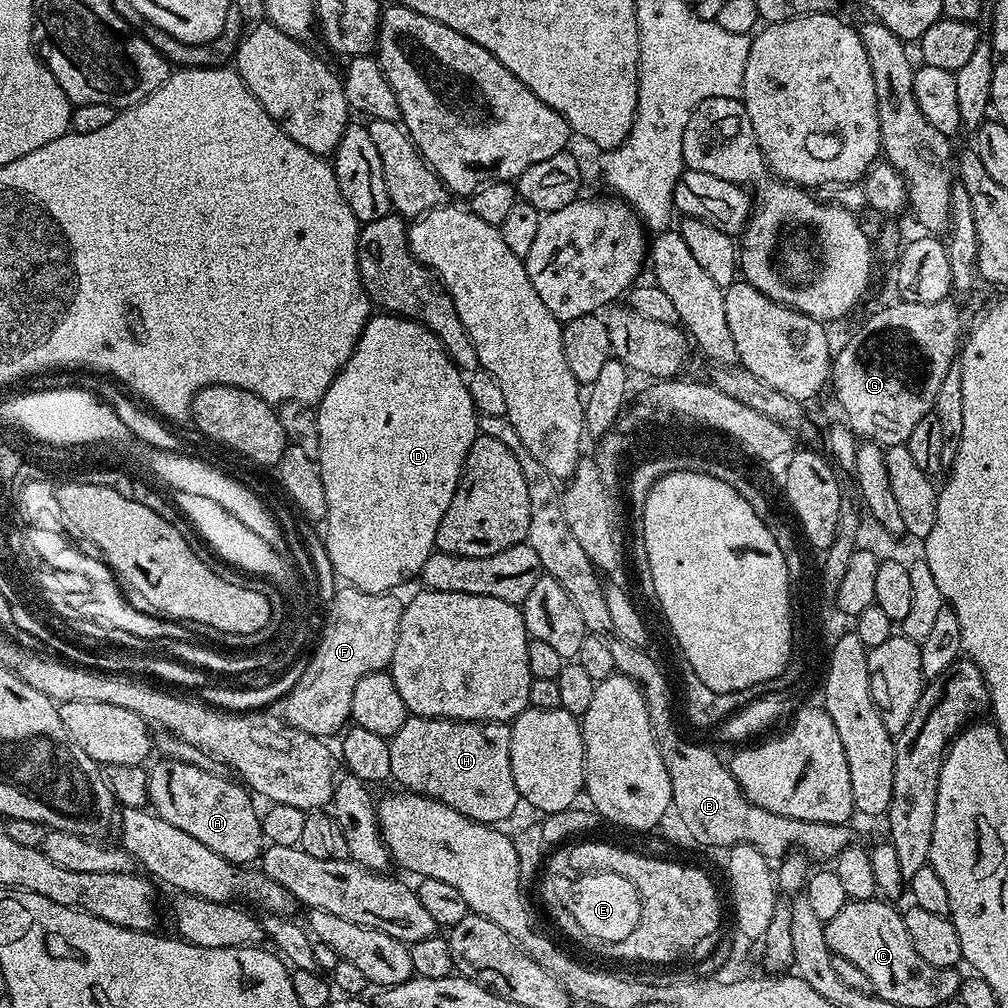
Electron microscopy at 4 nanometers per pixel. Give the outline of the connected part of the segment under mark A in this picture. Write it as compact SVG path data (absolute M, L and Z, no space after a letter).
M164 758L159 762L161 764L154 765L148 772L148 803L151 811L166 822L170 822L170 826L178 826L178 830L186 830L190 838L198 838L202 846L210 846L214 854L226 858L232 864L248 866L253 863L251 860L261 859L266 847L264 831L260 825L261 813L258 808L256 812L255 806L252 805L253 797L243 783L235 779L227 780L226 777L219 776L219 771L190 766L181 760Z

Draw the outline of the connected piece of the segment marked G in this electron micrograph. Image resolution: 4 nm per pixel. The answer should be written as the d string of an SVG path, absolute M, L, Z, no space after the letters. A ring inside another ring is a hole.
M950 298L932 303L895 301L896 304L874 313L841 349L837 349L830 369L830 386L857 437L884 448L905 444L918 422L933 411L938 390L948 368L956 362L964 336L960 310L953 302Z

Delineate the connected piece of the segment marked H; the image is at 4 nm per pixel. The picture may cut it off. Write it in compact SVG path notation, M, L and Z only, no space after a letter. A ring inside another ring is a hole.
M409 715L406 722L402 722L402 730L398 730L388 741L390 746L390 770L391 779L397 780L401 789L416 792L420 796L428 796L432 800L441 800L446 806L458 810L464 816L476 820L480 824L491 824L493 826L503 825L503 820L508 820L516 812L516 807L521 807L520 792L514 786L514 774L510 766L510 734L511 727L504 722L477 722L474 720L435 720L425 716Z

